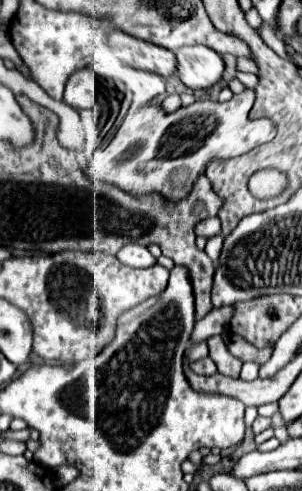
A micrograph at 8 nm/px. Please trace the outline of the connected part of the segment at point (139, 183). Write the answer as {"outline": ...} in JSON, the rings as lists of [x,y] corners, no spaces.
{"outline":[[[246,89],[244,93],[234,95],[226,103],[196,101],[188,107],[180,107],[174,113],[166,113],[162,109],[162,105],[156,105],[156,103],[144,105],[142,109],[128,113],[124,117],[124,121],[122,121],[118,133],[114,135],[114,139],[110,141],[110,145],[102,151],[102,155],[94,153],[90,157],[88,165],[84,167],[84,173],[92,181],[104,181],[104,183],[116,185],[118,189],[128,191],[134,197],[158,193],[164,199],[178,203],[190,195],[196,179],[206,171],[206,165],[210,161],[240,157],[240,155],[252,151],[254,147],[264,145],[276,137],[276,125],[272,123],[272,119],[250,119],[248,117],[252,103],[254,103],[254,91]]]}

